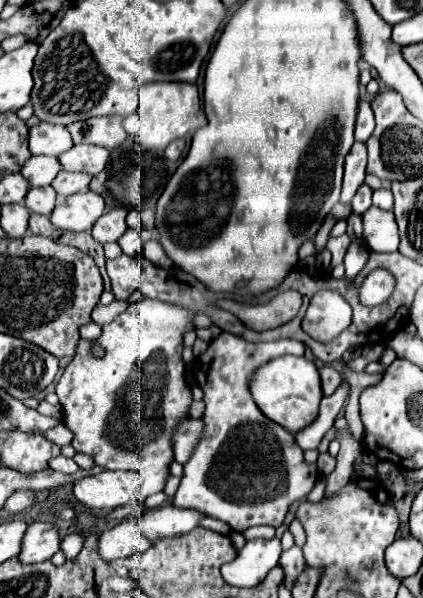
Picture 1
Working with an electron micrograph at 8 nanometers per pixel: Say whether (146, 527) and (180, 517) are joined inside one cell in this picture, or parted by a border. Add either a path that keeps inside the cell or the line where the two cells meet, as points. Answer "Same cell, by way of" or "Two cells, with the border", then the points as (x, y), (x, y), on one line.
Same cell, by way of (163, 522)

